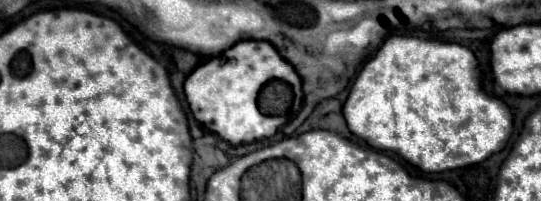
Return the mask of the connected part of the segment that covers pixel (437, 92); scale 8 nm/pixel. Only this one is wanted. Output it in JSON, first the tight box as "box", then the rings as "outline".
{"box":[342,37,512,173],"outline":[[[388,37],[382,49],[372,57],[354,79],[348,99],[342,107],[348,129],[368,145],[402,153],[402,157],[424,173],[468,167],[500,151],[512,133],[512,113],[480,89],[480,71],[474,53],[458,43],[426,41],[418,37]]]}

